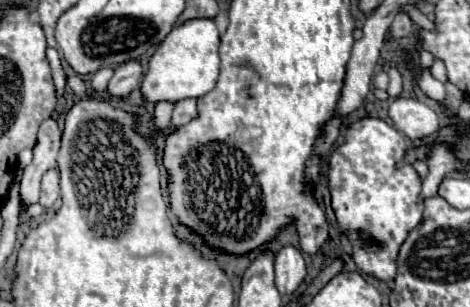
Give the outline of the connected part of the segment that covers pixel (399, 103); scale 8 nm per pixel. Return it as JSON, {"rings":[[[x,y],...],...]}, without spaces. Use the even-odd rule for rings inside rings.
{"rings":[[[396,98],[390,104],[388,114],[394,126],[412,140],[426,138],[440,126],[438,114],[428,104],[412,98]]]}

